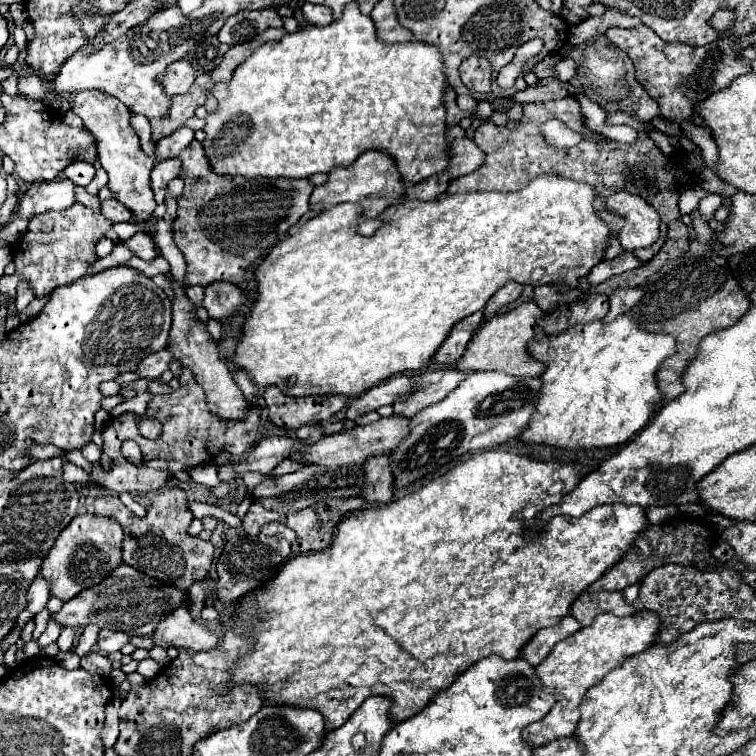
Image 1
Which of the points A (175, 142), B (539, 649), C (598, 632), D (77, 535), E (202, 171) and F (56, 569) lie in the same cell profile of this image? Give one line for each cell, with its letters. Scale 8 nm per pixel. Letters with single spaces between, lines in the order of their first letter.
A
B
C
D F
E

